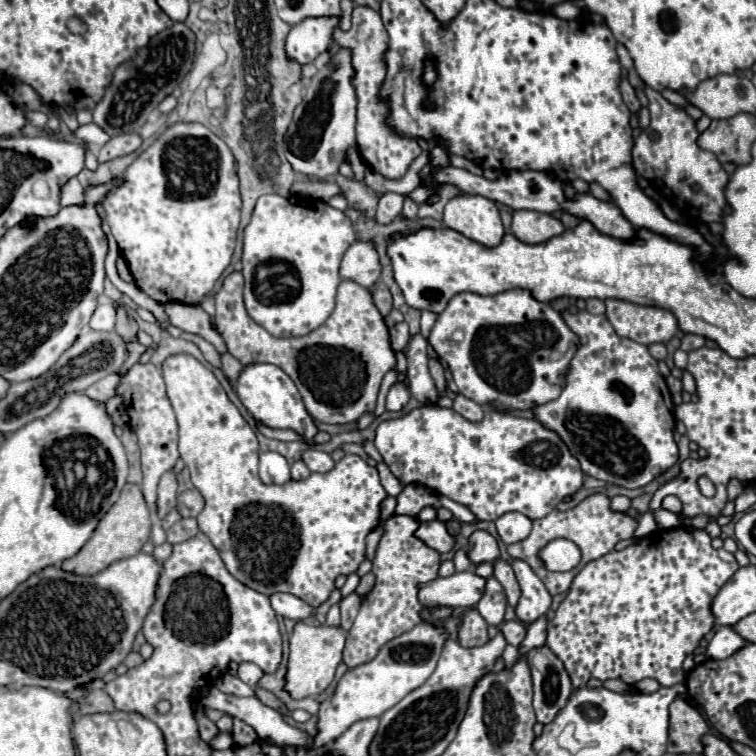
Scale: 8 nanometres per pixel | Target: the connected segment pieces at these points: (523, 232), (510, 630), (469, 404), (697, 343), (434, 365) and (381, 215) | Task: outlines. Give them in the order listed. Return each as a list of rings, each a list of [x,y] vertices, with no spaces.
[[[513,211],[511,233],[525,243],[543,243],[555,235],[561,235],[563,231],[563,223],[547,213]]]
[[[503,621],[499,625],[499,629],[505,633],[507,643],[511,643],[515,647],[519,647],[519,643],[525,639],[525,633],[527,633],[527,627],[519,621]]]
[[[457,395],[457,397],[455,397],[453,409],[455,409],[457,413],[461,413],[461,415],[463,415],[465,419],[469,419],[469,421],[481,421],[481,419],[483,419],[483,413],[485,413],[479,403],[475,403],[475,401],[471,401],[471,399],[463,397],[463,395]]]
[[[685,335],[681,339],[681,349],[683,351],[693,351],[693,349],[703,347],[703,345],[705,345],[705,337],[701,337],[701,335]]]
[[[429,359],[429,369],[431,369],[431,375],[435,379],[435,385],[439,389],[439,395],[445,395],[445,371],[443,371],[443,365],[439,359]]]
[[[383,193],[379,197],[379,205],[377,205],[377,213],[375,213],[375,221],[379,225],[387,225],[391,223],[395,217],[401,215],[401,205],[403,205],[403,195],[397,193]]]

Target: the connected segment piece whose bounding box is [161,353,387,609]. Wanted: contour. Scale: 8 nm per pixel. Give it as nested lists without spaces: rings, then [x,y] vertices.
[[[187,353],[167,357],[161,369],[167,385],[167,397],[179,423],[181,459],[191,471],[193,485],[205,497],[205,509],[197,517],[199,529],[211,539],[229,573],[243,585],[265,595],[273,595],[277,591],[291,593],[317,609],[329,599],[335,589],[335,579],[339,575],[355,573],[359,563],[365,559],[365,537],[375,529],[381,501],[387,497],[379,483],[377,469],[367,465],[359,455],[345,455],[327,473],[311,473],[311,477],[303,481],[287,481],[283,485],[265,485],[257,475],[259,443],[255,431],[229,401],[213,371]]]

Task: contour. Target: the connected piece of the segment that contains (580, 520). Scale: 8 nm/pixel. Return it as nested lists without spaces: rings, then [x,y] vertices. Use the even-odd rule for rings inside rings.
[[[595,493],[595,495],[589,495],[587,499],[583,499],[577,507],[569,509],[569,511],[551,511],[547,517],[541,517],[541,519],[535,519],[533,521],[533,531],[529,533],[527,539],[519,541],[519,543],[513,543],[507,547],[509,555],[511,557],[519,557],[523,561],[529,563],[529,567],[535,571],[535,575],[545,583],[547,591],[551,595],[559,595],[559,593],[565,593],[569,587],[571,587],[571,581],[573,577],[593,559],[599,559],[603,555],[607,555],[609,551],[613,551],[615,543],[621,541],[621,539],[629,539],[633,537],[637,529],[637,519],[629,517],[627,513],[617,513],[611,509],[611,499],[605,495],[605,493]],[[557,537],[565,537],[569,541],[575,541],[575,545],[581,549],[583,557],[581,557],[581,563],[571,569],[571,571],[565,571],[565,573],[553,573],[553,571],[547,571],[541,557],[539,557],[539,551],[551,541],[551,539],[557,539]]]

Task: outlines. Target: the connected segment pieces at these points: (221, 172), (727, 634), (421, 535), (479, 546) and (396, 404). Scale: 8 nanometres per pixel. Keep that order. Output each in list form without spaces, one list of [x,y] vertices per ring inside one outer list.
[[[181,121],[169,125],[121,179],[123,185],[105,197],[103,209],[137,287],[159,303],[201,303],[231,263],[235,249],[241,195],[231,149],[209,127]]]
[[[719,627],[707,645],[707,657],[727,659],[743,645],[745,645],[745,639],[741,639],[731,627]]]
[[[439,519],[427,523],[421,521],[415,531],[415,537],[439,553],[447,553],[453,549],[453,537],[447,533],[445,523],[441,523]]]
[[[473,531],[473,535],[469,537],[467,555],[473,565],[483,563],[483,561],[493,563],[499,557],[499,545],[497,545],[495,537],[489,535],[487,531]]]
[[[397,381],[389,389],[389,395],[387,395],[387,411],[401,411],[409,399],[411,399],[411,393],[409,393],[407,385],[403,381]]]

